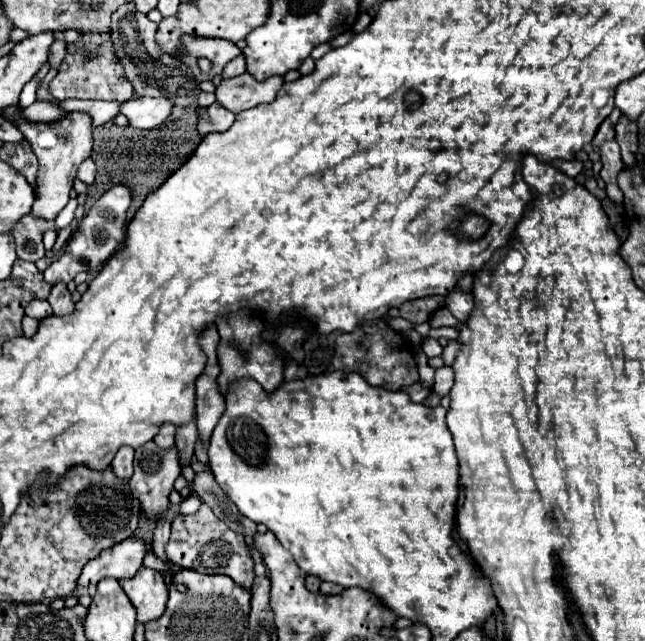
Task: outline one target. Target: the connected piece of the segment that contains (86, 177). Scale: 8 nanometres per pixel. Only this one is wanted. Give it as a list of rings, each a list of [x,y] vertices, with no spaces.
[[[87,159],[87,161],[83,161],[81,163],[81,167],[79,167],[79,171],[77,171],[77,177],[85,183],[85,185],[91,185],[93,181],[95,181],[95,163],[91,161],[91,159]]]

